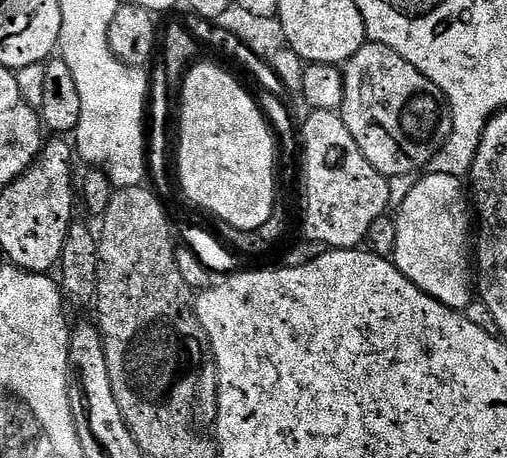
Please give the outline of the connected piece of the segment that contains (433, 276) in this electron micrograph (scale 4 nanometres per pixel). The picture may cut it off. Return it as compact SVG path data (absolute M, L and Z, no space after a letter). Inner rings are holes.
M427 174L416 181L415 186L405 196L405 200L394 211L395 214L395 267L415 286L420 286L431 298L445 304L450 310L461 310L461 278L463 276L463 251L469 247L467 233L471 230L469 194L465 182L455 174Z

